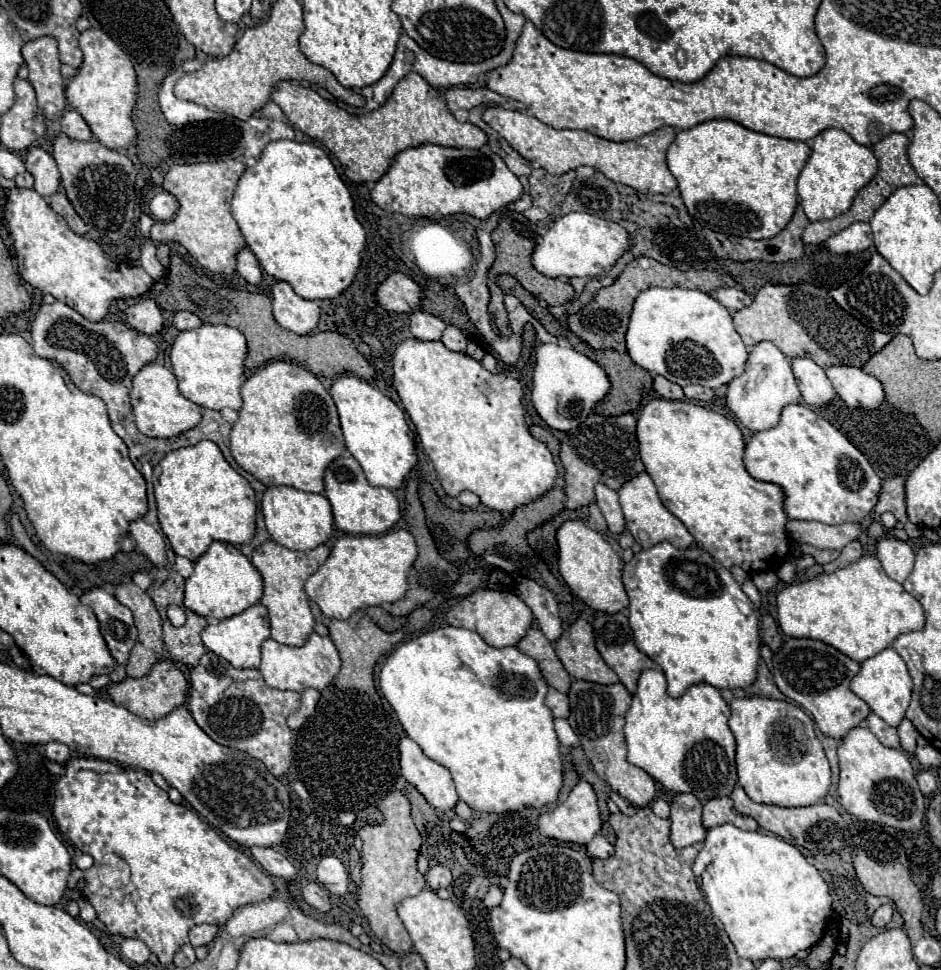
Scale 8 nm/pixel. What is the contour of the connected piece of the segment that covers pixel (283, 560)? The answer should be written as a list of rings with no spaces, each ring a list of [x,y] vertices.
[[[264,541],[260,547],[254,549],[250,561],[260,571],[264,579],[264,593],[260,597],[260,603],[268,609],[270,619],[270,637],[278,643],[300,647],[308,641],[310,633],[314,631],[314,617],[308,607],[308,595],[304,591],[306,579],[328,559],[330,547],[318,545],[310,551],[292,551],[276,541]]]

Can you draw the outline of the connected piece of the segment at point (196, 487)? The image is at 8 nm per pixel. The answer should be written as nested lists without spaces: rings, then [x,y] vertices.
[[[200,441],[164,455],[154,467],[154,497],[158,521],[176,555],[196,561],[212,541],[244,545],[254,537],[254,491],[238,475],[212,441]]]

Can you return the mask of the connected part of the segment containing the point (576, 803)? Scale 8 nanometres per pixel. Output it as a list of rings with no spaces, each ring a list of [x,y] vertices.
[[[578,781],[568,799],[552,811],[546,811],[538,819],[538,831],[544,837],[552,837],[566,843],[586,845],[596,833],[600,833],[602,821],[596,803],[596,793],[586,781]]]

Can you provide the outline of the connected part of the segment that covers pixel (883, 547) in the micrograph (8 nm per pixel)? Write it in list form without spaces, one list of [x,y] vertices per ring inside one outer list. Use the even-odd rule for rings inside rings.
[[[896,537],[882,539],[876,547],[876,557],[882,563],[886,575],[898,583],[902,583],[914,567],[914,551],[908,543],[898,541]]]

